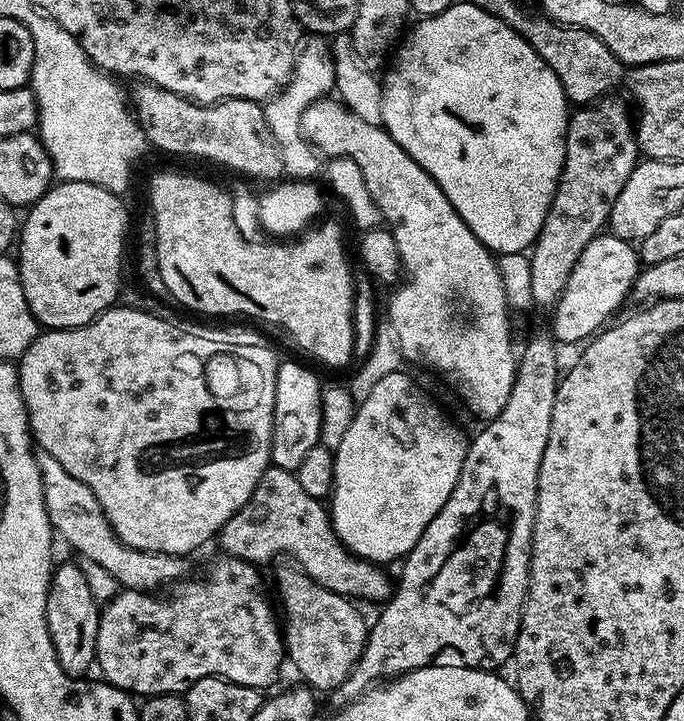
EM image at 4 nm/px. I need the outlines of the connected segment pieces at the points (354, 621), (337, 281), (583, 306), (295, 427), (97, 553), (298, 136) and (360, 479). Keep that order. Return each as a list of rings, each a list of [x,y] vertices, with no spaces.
[[[291,566],[292,568],[280,568],[276,572],[276,592],[275,595],[278,597],[280,595],[280,600],[284,603],[284,612],[282,608],[282,631],[284,634],[284,647],[286,649],[287,659],[290,661],[290,664],[293,664],[294,667],[300,671],[300,676],[305,685],[307,687],[315,690],[317,693],[323,694],[323,692],[328,692],[328,694],[335,693],[336,689],[342,686],[342,682],[346,682],[346,678],[352,672],[352,668],[358,662],[358,658],[362,654],[362,650],[366,646],[366,642],[368,641],[368,630],[370,627],[369,621],[366,619],[364,621],[364,616],[359,612],[358,609],[355,608],[357,605],[353,603],[349,597],[339,596],[338,594],[334,594],[330,590],[326,590],[322,586],[318,586],[318,582],[314,582],[309,578],[304,571],[298,566]]]
[[[160,172],[152,180],[148,188],[148,200],[152,203],[151,223],[156,225],[156,241],[158,242],[158,266],[162,270],[162,282],[166,282],[166,290],[169,297],[196,312],[209,312],[212,316],[253,316],[256,320],[265,320],[268,324],[281,324],[290,335],[296,339],[300,348],[305,348],[316,360],[329,364],[332,368],[340,368],[354,360],[353,355],[353,297],[354,297],[354,273],[348,269],[348,256],[344,253],[344,236],[336,224],[317,223],[301,232],[295,238],[285,239],[283,242],[265,242],[251,244],[238,232],[234,226],[232,217],[232,199],[216,184],[203,180],[200,176],[187,176],[184,172]]]
[[[611,234],[594,237],[590,246],[582,250],[582,258],[578,258],[570,282],[566,282],[566,290],[562,290],[555,308],[551,309],[553,337],[561,345],[579,345],[597,335],[617,315],[620,303],[629,299],[632,283],[641,268],[637,249],[629,241]]]
[[[281,359],[276,365],[274,382],[271,467],[296,472],[298,466],[302,466],[306,453],[321,443],[322,406],[323,391],[319,378],[306,365],[296,360]]]
[[[37,451],[36,461],[42,474],[46,514],[52,523],[53,533],[59,539],[61,536],[74,551],[81,552],[84,560],[98,562],[102,570],[110,570],[121,589],[156,592],[163,589],[160,588],[163,584],[171,586],[185,575],[185,557],[167,556],[161,552],[143,552],[122,543],[114,534],[98,498],[94,498],[94,490],[90,490],[86,482],[78,482],[74,474],[66,474],[66,470],[58,463],[58,458],[54,458],[54,454]]]
[[[309,35],[296,53],[296,65],[292,68],[292,76],[288,84],[263,105],[264,117],[270,126],[270,134],[274,134],[274,142],[280,151],[280,161],[284,167],[283,175],[288,180],[311,181],[319,174],[321,157],[302,134],[300,123],[306,106],[310,106],[316,100],[325,99],[335,86],[336,75],[331,43],[325,37]]]
[[[399,370],[386,375],[386,378],[382,382],[378,382],[374,390],[370,390],[370,396],[365,401],[360,402],[355,409],[352,421],[342,437],[341,444],[334,449],[334,478],[332,479],[332,490],[330,493],[330,501],[332,500],[332,504],[330,503],[332,529],[336,531],[336,537],[344,543],[345,548],[353,556],[359,556],[362,560],[371,560],[372,563],[381,566],[388,566],[391,560],[397,559],[396,561],[399,561],[407,556],[410,549],[418,542],[418,538],[422,538],[426,526],[430,526],[430,522],[436,517],[438,510],[442,510],[442,506],[450,498],[450,494],[460,477],[460,471],[464,465],[469,446],[469,441],[466,436],[464,440],[459,426],[451,424],[444,417],[443,410],[405,372],[404,370]]]

